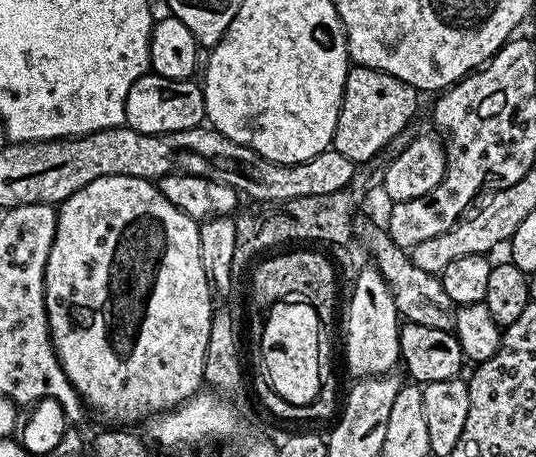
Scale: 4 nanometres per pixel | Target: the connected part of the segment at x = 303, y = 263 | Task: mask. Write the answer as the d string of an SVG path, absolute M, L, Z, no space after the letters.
M290 248L287 249L290 250L287 254L275 253L263 257L253 267L254 275L253 270L249 275L250 294L254 297L255 304L261 308L272 307L283 300L305 300L318 313L318 321L323 327L330 328L334 322L334 293L338 290L334 283L334 266L324 255L306 249L310 248Z

